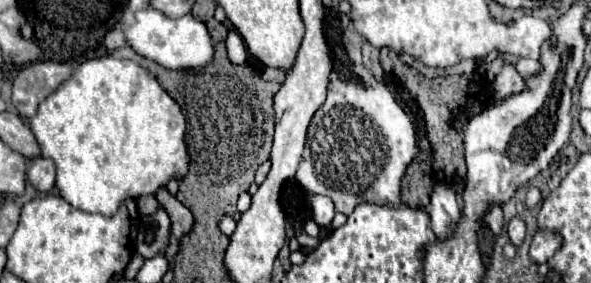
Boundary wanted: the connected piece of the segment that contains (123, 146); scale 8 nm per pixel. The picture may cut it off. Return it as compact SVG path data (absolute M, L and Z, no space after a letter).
M107 53L102 58L82 62L56 92L40 102L36 114L30 118L30 128L40 144L42 156L56 162L56 188L60 196L84 212L112 216L126 198L154 194L170 178L182 180L188 172L190 158L184 144L186 120L180 106L162 90L152 74L130 58Z

